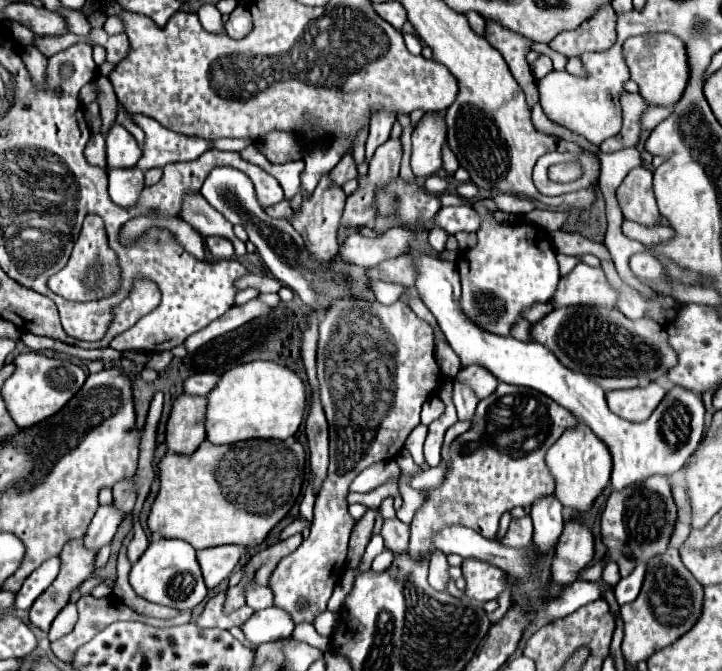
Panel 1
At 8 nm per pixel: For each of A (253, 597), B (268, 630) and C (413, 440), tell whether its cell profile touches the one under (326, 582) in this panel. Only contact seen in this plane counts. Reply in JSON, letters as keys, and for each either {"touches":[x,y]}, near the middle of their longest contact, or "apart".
{"A":{"touches":[272,595]},"B":{"touches":[286,611]},"C":{"touches":[409,433]}}

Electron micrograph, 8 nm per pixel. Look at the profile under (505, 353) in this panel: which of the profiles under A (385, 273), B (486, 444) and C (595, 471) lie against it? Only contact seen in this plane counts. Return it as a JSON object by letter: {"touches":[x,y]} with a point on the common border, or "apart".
{"A":{"touches":[415,265]},"B":{"touches":[542,394]},"C":{"touches":[604,442]}}

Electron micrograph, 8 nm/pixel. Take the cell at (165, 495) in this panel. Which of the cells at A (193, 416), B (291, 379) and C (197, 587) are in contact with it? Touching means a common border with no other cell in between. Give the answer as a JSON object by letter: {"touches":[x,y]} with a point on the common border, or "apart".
{"A":{"touches":[186,453]},"B":{"touches":[248,439]},"C":{"touches":[178,538]}}

